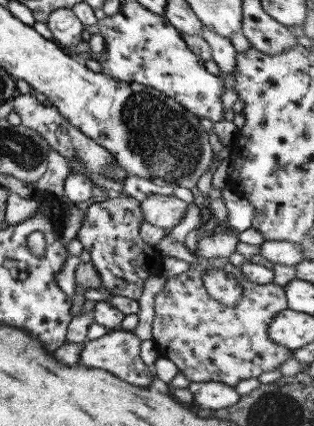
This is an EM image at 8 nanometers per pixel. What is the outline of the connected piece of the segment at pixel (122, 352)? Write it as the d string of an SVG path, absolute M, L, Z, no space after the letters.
M109 330L98 340L87 340L80 356L80 364L106 370L139 388L152 388L151 367L139 356L141 340L132 332Z

